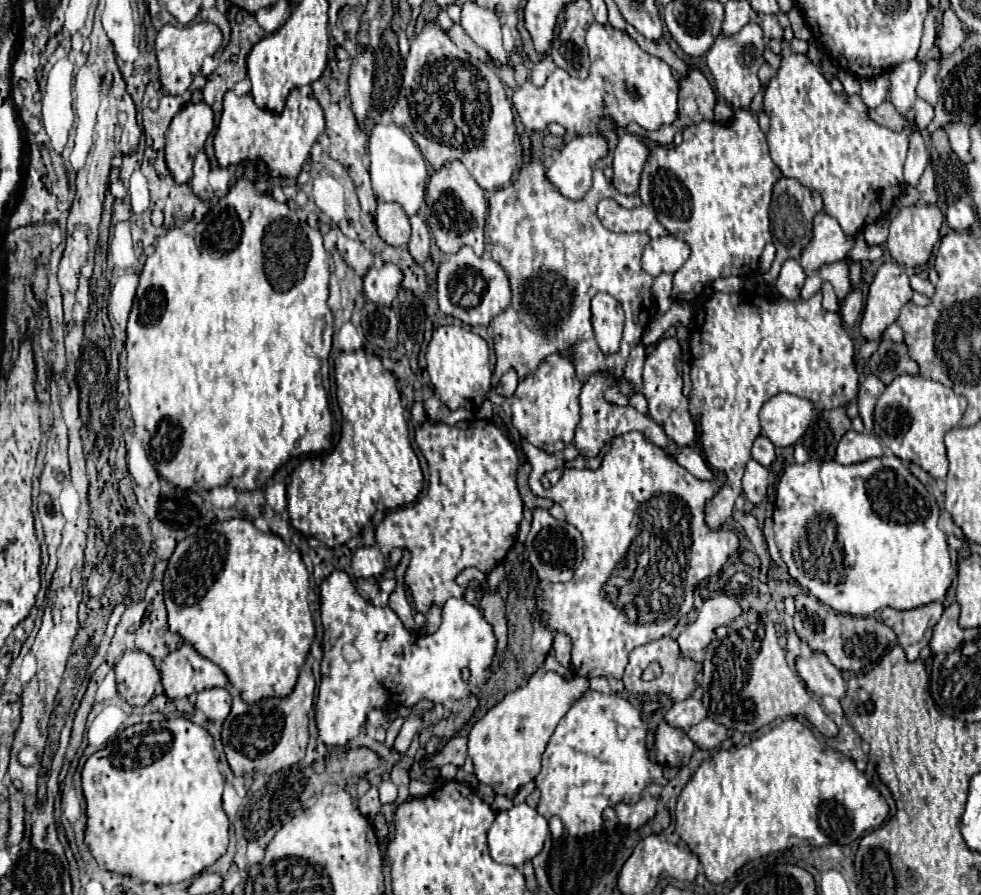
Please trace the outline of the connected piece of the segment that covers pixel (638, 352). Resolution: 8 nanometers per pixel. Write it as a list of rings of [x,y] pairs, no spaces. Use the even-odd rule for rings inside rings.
[[[640,343],[631,351],[629,360],[624,369],[623,377],[632,382],[636,392],[640,392],[642,390],[642,371],[645,358],[645,347]]]

